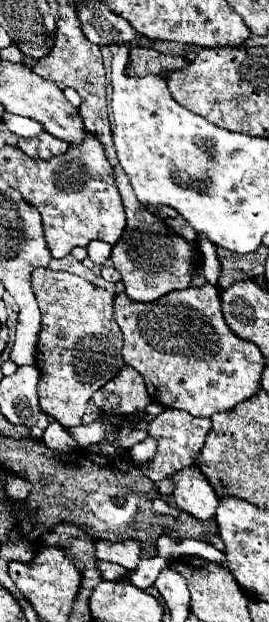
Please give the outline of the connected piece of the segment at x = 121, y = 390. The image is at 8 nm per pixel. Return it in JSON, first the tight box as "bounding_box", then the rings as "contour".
{"bounding_box":[91,366,151,416],"contour":[[[125,366],[111,382],[107,382],[103,388],[99,388],[91,402],[103,412],[103,414],[115,414],[115,416],[129,416],[145,412],[151,398],[147,394],[143,376],[133,370],[131,366]]]}

